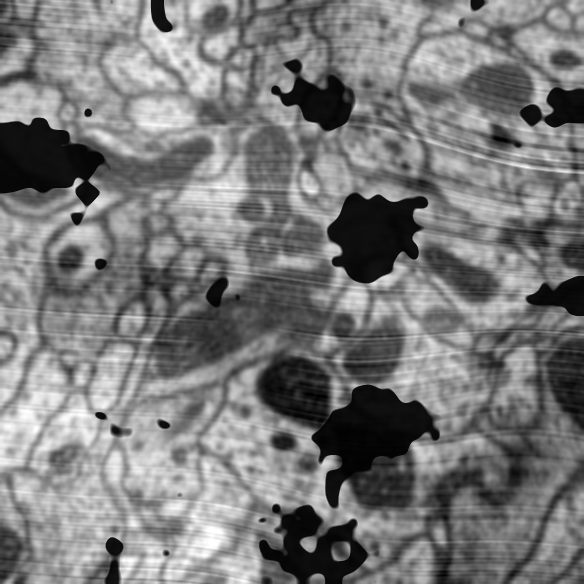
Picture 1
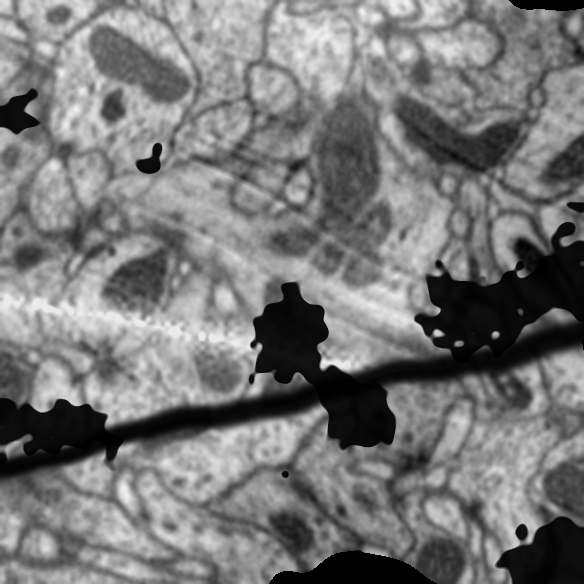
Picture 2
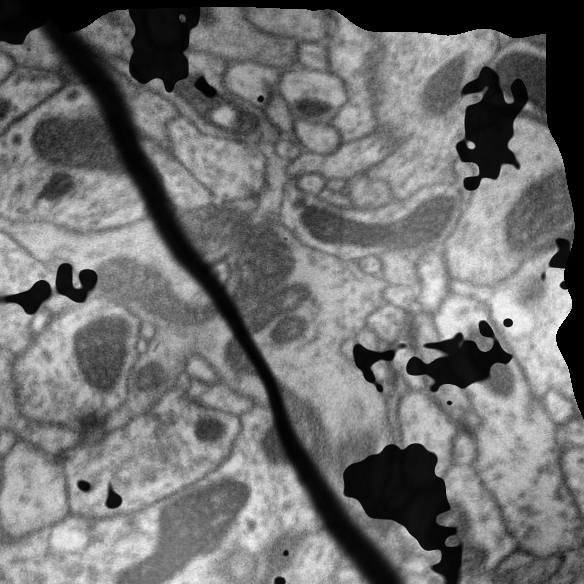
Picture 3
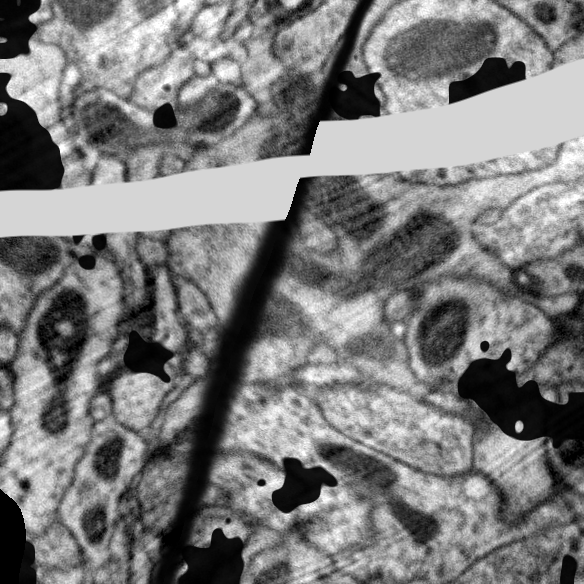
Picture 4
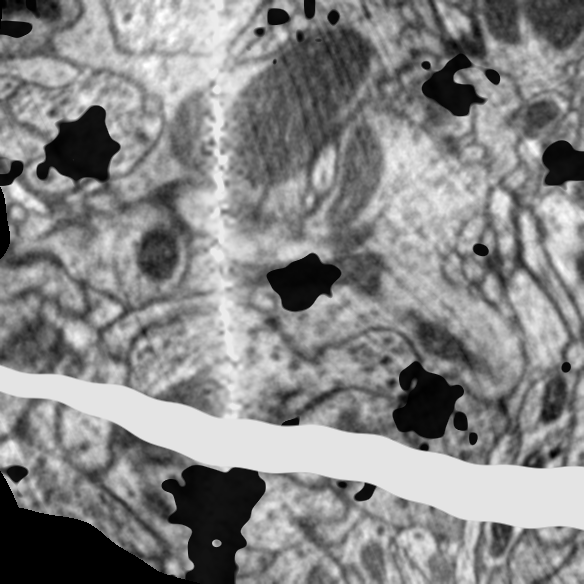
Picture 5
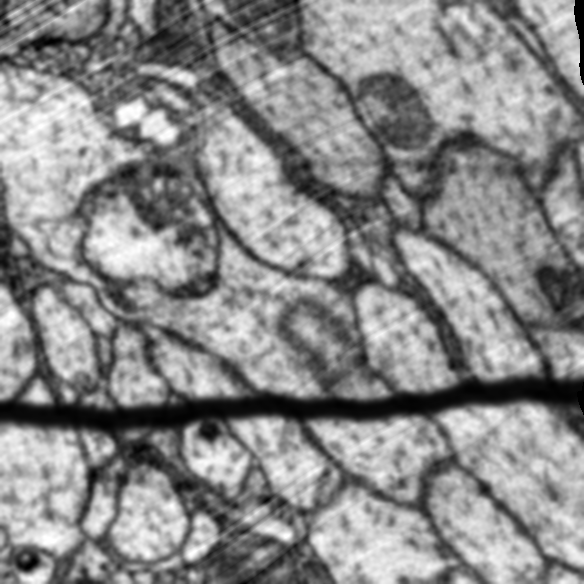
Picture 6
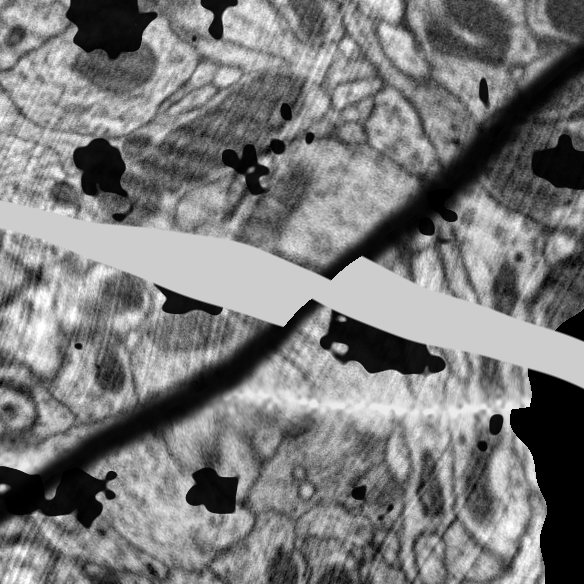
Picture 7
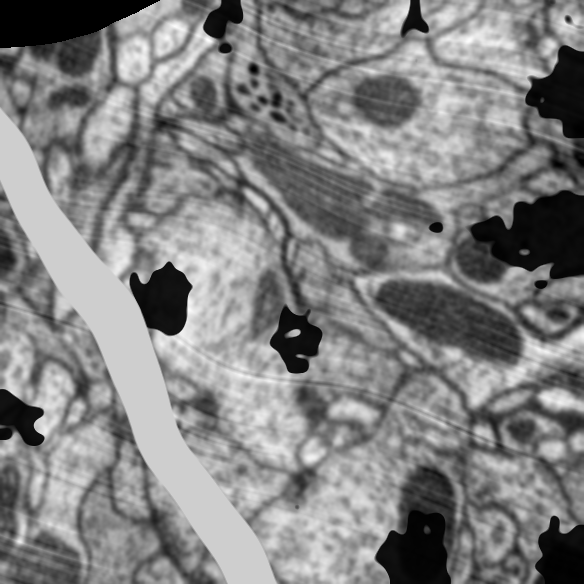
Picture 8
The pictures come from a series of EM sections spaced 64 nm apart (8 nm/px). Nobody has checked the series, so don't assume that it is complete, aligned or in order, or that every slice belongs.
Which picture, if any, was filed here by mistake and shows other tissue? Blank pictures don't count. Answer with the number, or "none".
6

